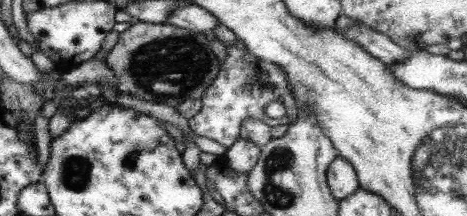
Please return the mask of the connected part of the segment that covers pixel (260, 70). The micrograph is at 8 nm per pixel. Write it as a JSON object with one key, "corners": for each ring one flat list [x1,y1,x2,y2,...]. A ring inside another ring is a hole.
{"corners":[[239,39,227,45,225,62,220,64,219,73,200,98,201,110,188,119,189,129,201,137,220,143,223,149,231,147,240,138,241,122,244,119,258,119,275,127,289,124,299,115,295,98,288,88,286,73,277,64,261,61,251,55],[273,101,283,103,287,109,284,117,273,119,265,114,265,108]]}

